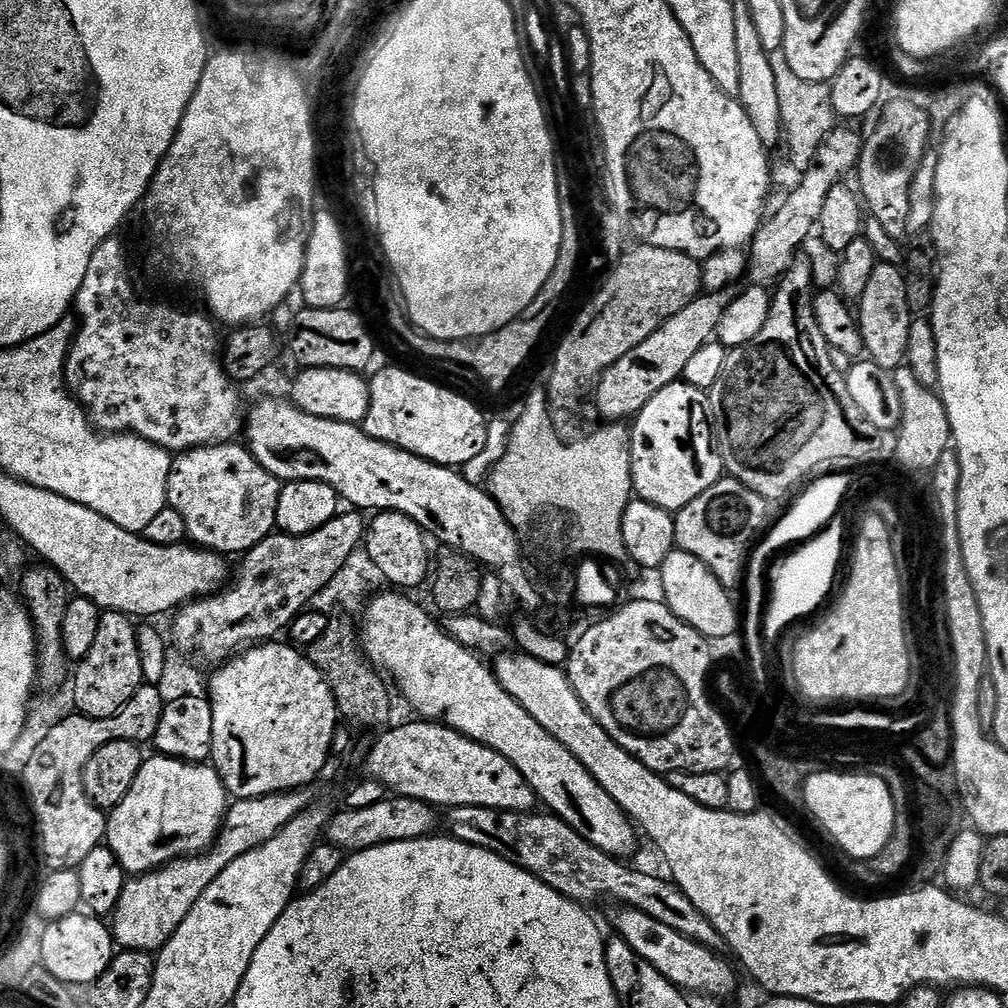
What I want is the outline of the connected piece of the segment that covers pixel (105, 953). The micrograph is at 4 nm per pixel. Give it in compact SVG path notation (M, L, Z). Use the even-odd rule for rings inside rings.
M77 910L47 925L41 938L40 964L64 984L91 986L111 968L114 959L112 948L114 941L109 925L103 919Z

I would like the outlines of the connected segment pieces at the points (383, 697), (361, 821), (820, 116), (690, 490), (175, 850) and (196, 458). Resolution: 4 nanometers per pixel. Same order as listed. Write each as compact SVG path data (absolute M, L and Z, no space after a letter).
M348 618L329 619L322 638L307 645L306 655L330 686L337 713L343 719L345 716L349 720L345 721L357 729L360 727L380 730L389 723L387 720L392 716L392 696L388 693L389 685L385 677L366 659L361 641L358 639L357 625L355 628L351 622L353 621Z
M405 796L385 798L374 806L345 807L343 811L337 816L335 813L329 819L326 840L345 854L370 850L374 846L382 846L390 842L421 840L422 837L431 836L437 831L437 809L431 804L423 804L421 800L411 800Z
M783 48L769 53L774 82L778 84L778 106L780 107L780 123L782 140L788 143L788 160L803 174L815 162L819 148L824 140L838 128L838 117L830 102L830 87L827 83L806 82L790 70L786 62Z
M675 382L654 394L631 421L632 486L639 499L675 514L725 475L712 438L707 402L707 391Z
M149 755L126 798L107 813L106 846L122 862L125 873L150 872L181 856L195 856L210 848L229 803L222 778L211 763L192 764L189 760Z
M240 442L191 448L173 459L168 502L186 522L188 540L217 554L248 552L273 535L282 482L260 465Z

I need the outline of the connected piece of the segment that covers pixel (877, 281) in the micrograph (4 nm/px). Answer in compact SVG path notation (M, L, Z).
M877 263L866 290L860 296L858 307L858 323L867 359L889 370L901 367L906 360L906 342L910 340L910 326L914 319L906 298L904 272L897 265Z

